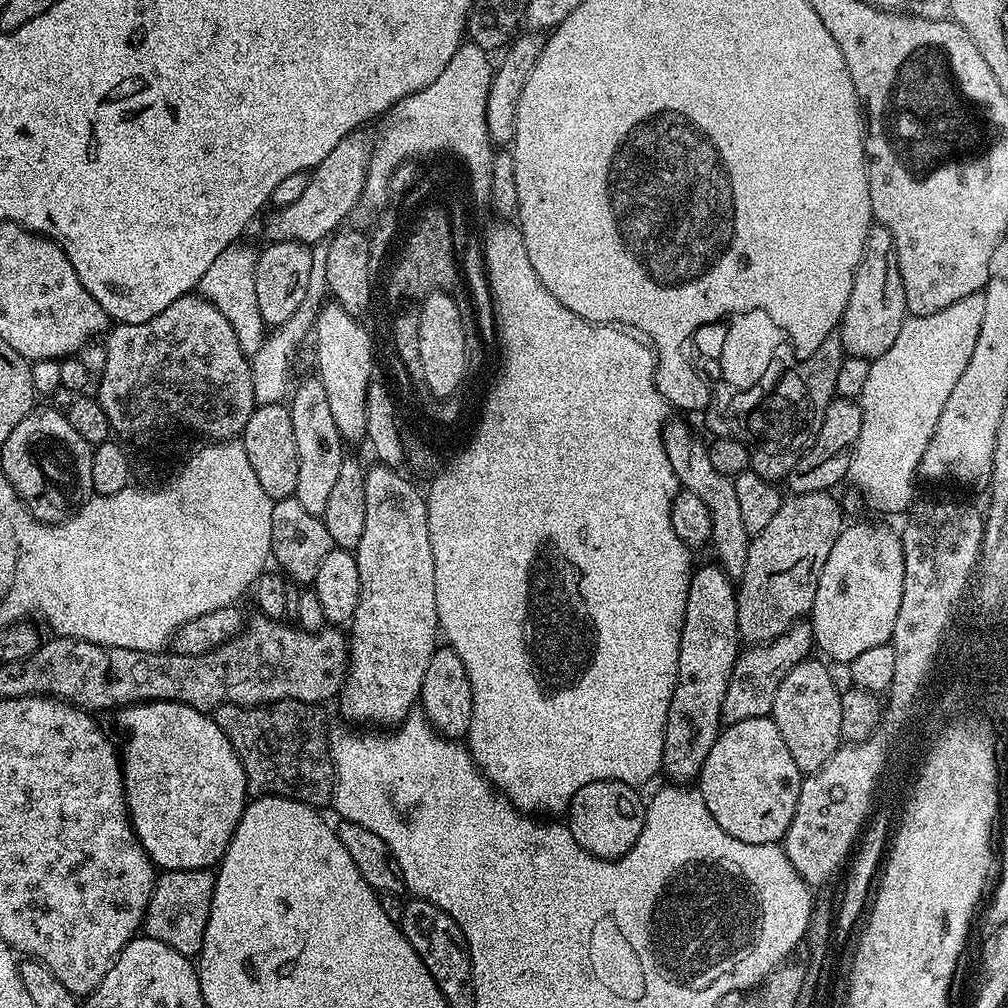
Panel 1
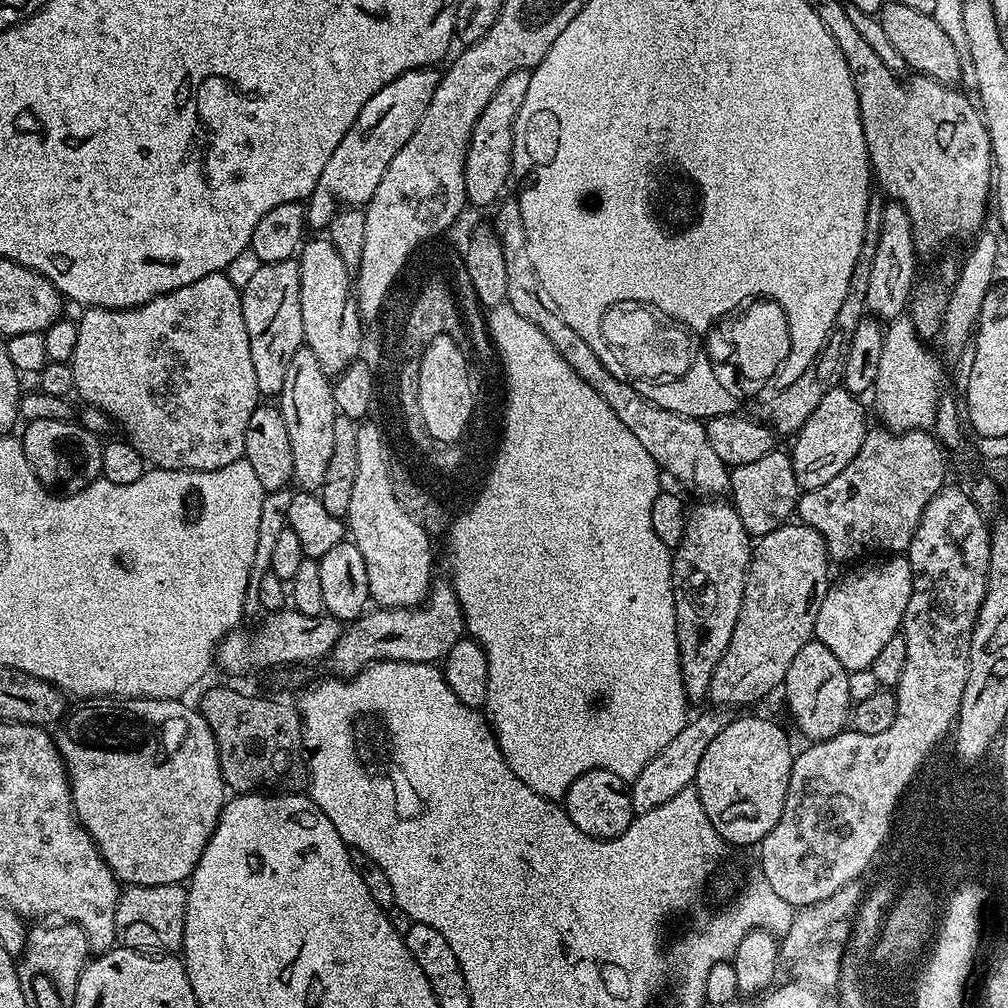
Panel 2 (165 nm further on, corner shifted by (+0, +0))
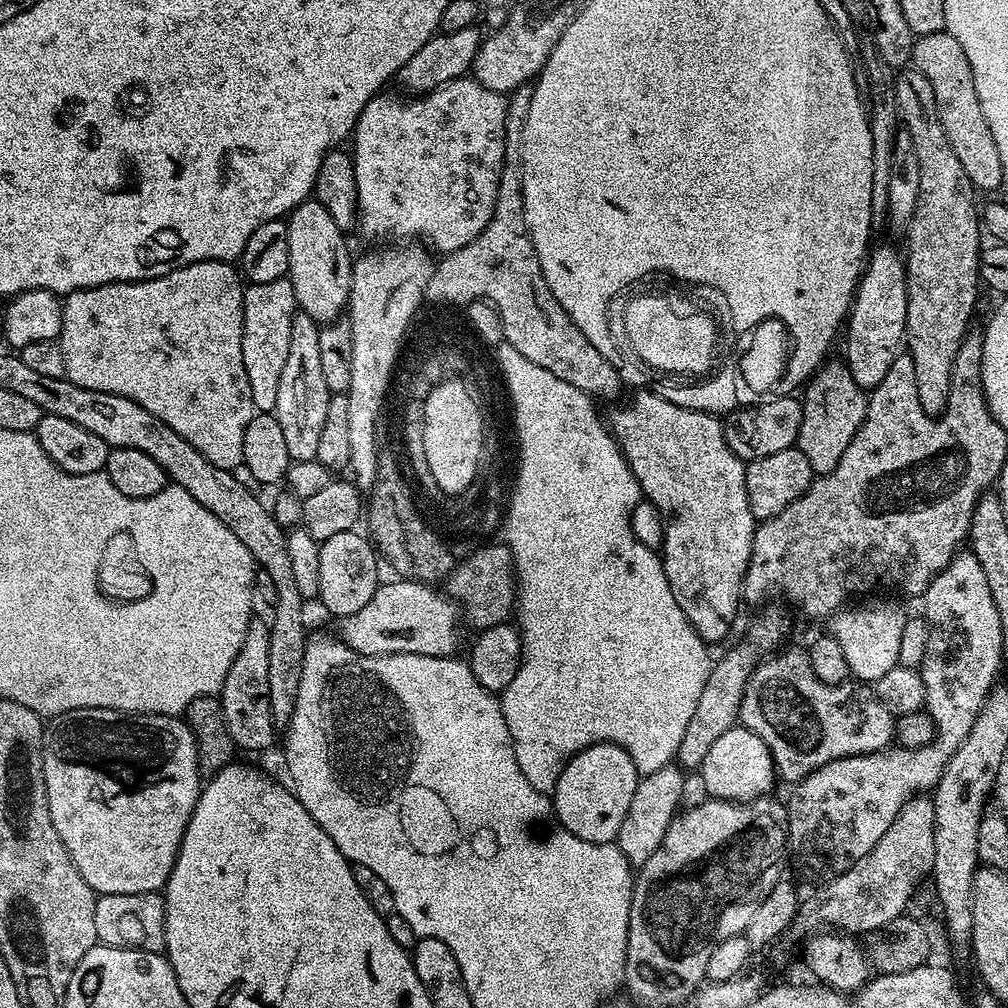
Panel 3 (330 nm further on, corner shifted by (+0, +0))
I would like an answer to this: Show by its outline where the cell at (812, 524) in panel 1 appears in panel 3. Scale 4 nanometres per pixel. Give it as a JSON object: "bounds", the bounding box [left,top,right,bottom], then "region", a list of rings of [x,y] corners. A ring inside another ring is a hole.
{"bounds":[676,616,787,769],"region":[[[756,616],[748,628],[748,644],[734,645],[721,660],[717,659],[713,663],[712,672],[706,678],[706,686],[702,686],[702,698],[698,698],[698,710],[694,710],[694,718],[690,718],[690,723],[686,726],[686,734],[682,734],[682,743],[678,745],[676,751],[676,760],[681,769],[699,769],[700,763],[704,761],[716,739],[721,734],[726,734],[726,730],[737,727],[742,698],[750,674],[762,658],[775,653],[785,643],[783,640],[787,632],[786,617]]]}

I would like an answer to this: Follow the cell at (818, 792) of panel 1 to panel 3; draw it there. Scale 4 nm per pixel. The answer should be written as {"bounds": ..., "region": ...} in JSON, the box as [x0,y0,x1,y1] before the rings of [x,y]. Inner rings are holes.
{"bounds":[786,550,1005,874],"region":[[[961,550],[953,556],[951,562],[932,579],[930,586],[924,591],[922,603],[924,603],[922,616],[928,622],[928,637],[926,638],[926,652],[922,654],[922,662],[918,671],[922,678],[922,686],[924,687],[924,708],[929,718],[936,724],[936,738],[932,743],[921,748],[892,746],[887,750],[879,752],[866,752],[862,756],[840,756],[836,760],[826,762],[826,766],[814,769],[809,776],[804,777],[803,780],[799,781],[793,787],[796,789],[793,790],[792,797],[786,800],[788,810],[787,851],[790,853],[791,859],[793,856],[811,874],[817,874],[824,870],[850,870],[850,866],[854,866],[854,862],[858,862],[866,854],[870,854],[870,850],[874,850],[874,846],[884,837],[886,830],[890,830],[890,822],[894,822],[894,818],[898,818],[898,814],[906,806],[908,800],[911,800],[913,796],[919,796],[927,793],[929,790],[935,789],[940,776],[944,772],[944,767],[948,765],[950,758],[958,750],[958,746],[962,746],[966,734],[970,734],[970,726],[974,726],[974,722],[980,713],[980,708],[988,701],[988,693],[992,691],[994,685],[997,683],[996,675],[1000,672],[1000,663],[1005,659],[1002,654],[1002,626],[998,622],[998,610],[994,610],[994,598],[990,598],[990,586],[986,583],[986,574],[982,571],[982,566],[978,566],[978,558],[974,558],[972,551]]]}

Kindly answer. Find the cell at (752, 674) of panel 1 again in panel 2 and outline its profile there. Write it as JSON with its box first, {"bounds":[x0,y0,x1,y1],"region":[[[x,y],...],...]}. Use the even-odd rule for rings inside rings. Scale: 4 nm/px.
{"bounds":[630,710,729,813],"region":[[[712,710],[716,712],[704,712],[701,716],[693,715],[682,734],[677,734],[662,751],[645,768],[642,774],[638,774],[636,780],[631,781],[630,795],[632,797],[633,813],[649,812],[674,798],[683,788],[689,787],[696,779],[698,762],[702,762],[702,754],[706,754],[706,746],[722,734],[722,730],[728,725],[729,713],[724,710]]]}

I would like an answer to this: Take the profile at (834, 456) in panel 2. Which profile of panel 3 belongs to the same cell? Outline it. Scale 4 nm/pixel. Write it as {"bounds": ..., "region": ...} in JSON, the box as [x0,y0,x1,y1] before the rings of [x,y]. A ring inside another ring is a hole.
{"bounds":[795,359,868,474],"region":[[[843,359],[831,360],[816,369],[803,389],[802,426],[795,443],[795,447],[806,454],[806,462],[810,462],[812,471],[816,474],[829,472],[838,466],[838,458],[846,454],[846,446],[850,446],[854,434],[858,434],[868,409],[865,389],[854,382],[854,374],[850,374],[847,363]]]}

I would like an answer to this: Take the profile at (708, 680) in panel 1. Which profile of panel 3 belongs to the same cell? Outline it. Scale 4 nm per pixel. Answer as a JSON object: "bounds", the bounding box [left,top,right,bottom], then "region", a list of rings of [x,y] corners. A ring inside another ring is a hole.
{"bounds":[610,391,758,646],"region":[[[659,391],[640,392],[629,404],[624,404],[621,408],[614,409],[612,412],[612,424],[610,420],[610,431],[616,440],[616,445],[620,448],[620,453],[626,458],[626,462],[638,482],[643,499],[648,500],[654,506],[658,506],[658,510],[664,516],[662,559],[664,561],[664,573],[670,582],[670,590],[674,590],[674,602],[678,602],[678,606],[682,606],[682,614],[686,614],[690,626],[702,637],[704,643],[709,646],[715,646],[719,640],[727,638],[728,631],[731,630],[732,623],[736,620],[736,611],[739,610],[740,604],[742,605],[744,575],[750,562],[752,539],[756,533],[756,525],[758,523],[750,514],[750,502],[746,498],[745,461],[739,460],[734,454],[734,450],[730,450],[730,446],[724,437],[724,425],[719,415],[678,406],[674,402],[670,402]]]}

